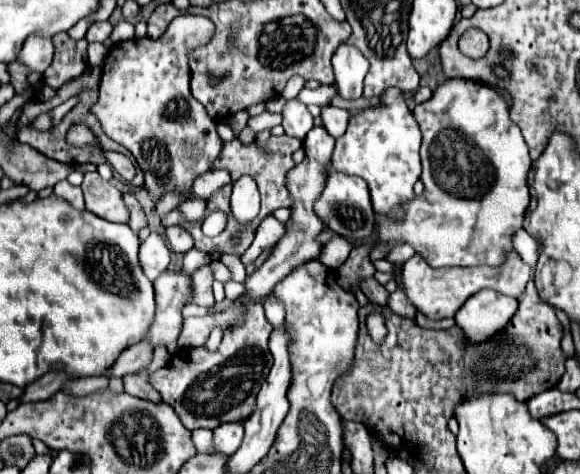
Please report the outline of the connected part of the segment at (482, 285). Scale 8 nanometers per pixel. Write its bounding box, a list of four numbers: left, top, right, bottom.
[403,251,531,319]

